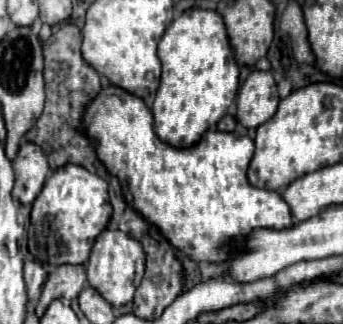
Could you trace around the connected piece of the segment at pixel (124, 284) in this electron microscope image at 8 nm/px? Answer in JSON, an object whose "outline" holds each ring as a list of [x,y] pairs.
{"outline":[[[107,228],[97,236],[87,264],[87,280],[97,292],[101,292],[101,296],[109,304],[123,306],[131,302],[137,288],[135,282],[139,284],[139,280],[143,278],[143,270],[145,270],[145,252],[141,244],[135,238],[131,238],[127,232]]]}

